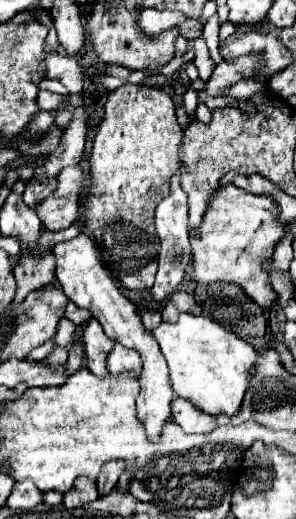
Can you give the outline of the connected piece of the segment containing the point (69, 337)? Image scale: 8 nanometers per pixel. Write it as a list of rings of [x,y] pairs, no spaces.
[[[61,317],[57,323],[57,333],[53,337],[53,343],[57,347],[71,347],[75,343],[75,335],[77,335],[77,327],[67,317]]]

